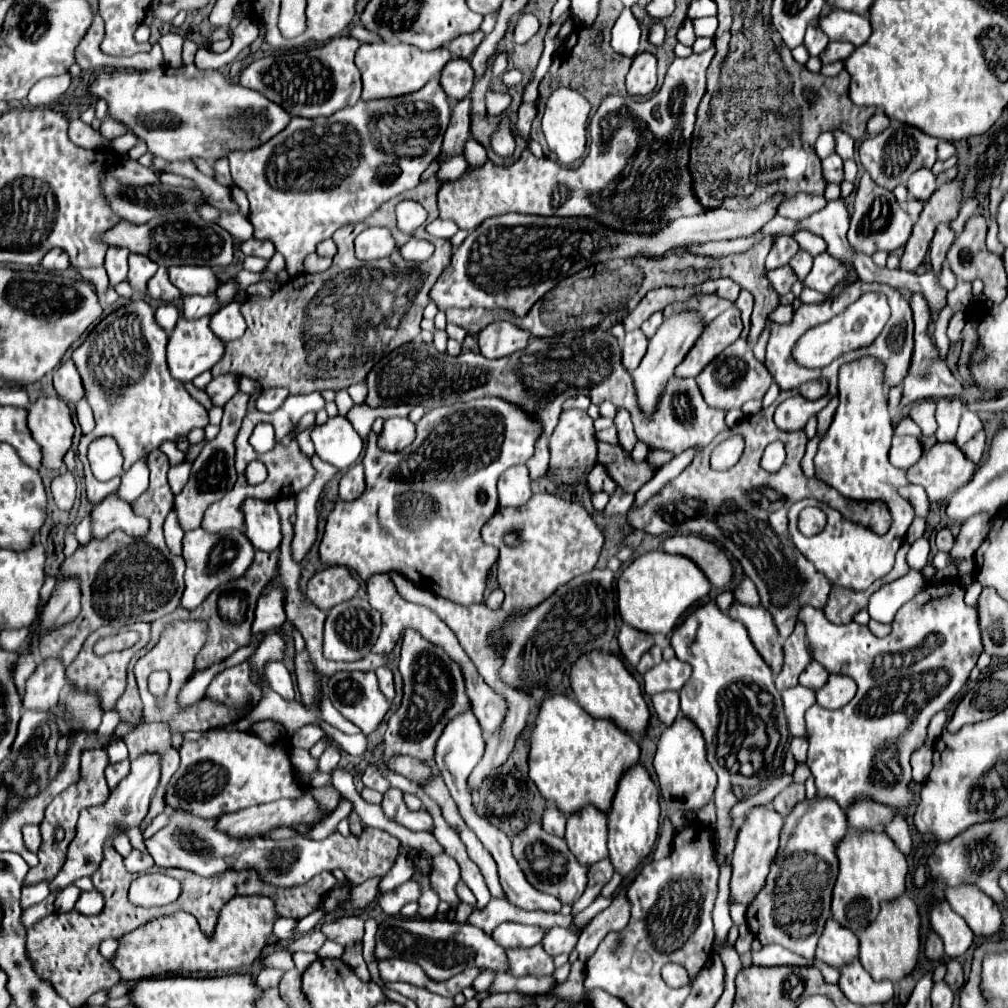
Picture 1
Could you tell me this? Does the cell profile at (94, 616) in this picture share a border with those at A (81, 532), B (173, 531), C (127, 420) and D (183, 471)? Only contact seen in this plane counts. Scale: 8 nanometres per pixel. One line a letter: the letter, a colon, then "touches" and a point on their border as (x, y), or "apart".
A: touches (85, 544)
B: touches (164, 539)
C: touches (151, 452)
D: touches (168, 481)

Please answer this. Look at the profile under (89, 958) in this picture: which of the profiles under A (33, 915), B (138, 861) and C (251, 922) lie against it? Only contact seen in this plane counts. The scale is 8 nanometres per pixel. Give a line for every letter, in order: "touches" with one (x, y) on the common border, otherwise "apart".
A: touches (40, 919)
B: touches (127, 868)
C: touches (139, 926)

